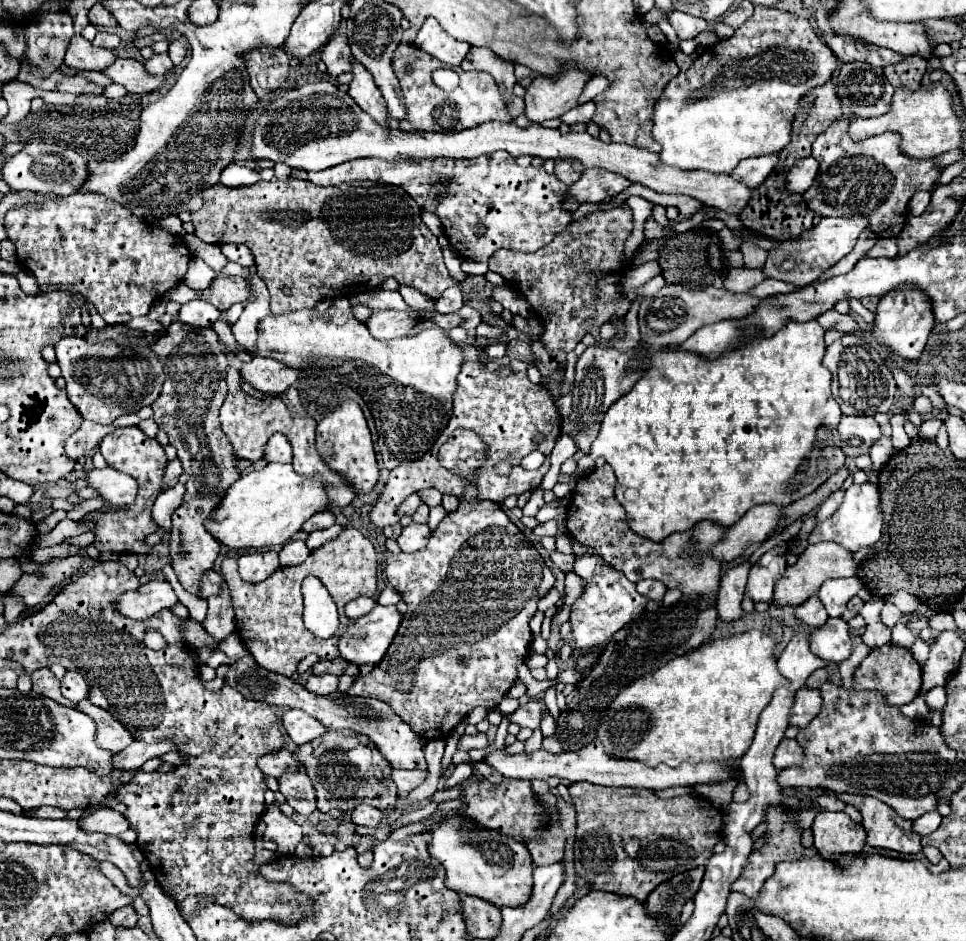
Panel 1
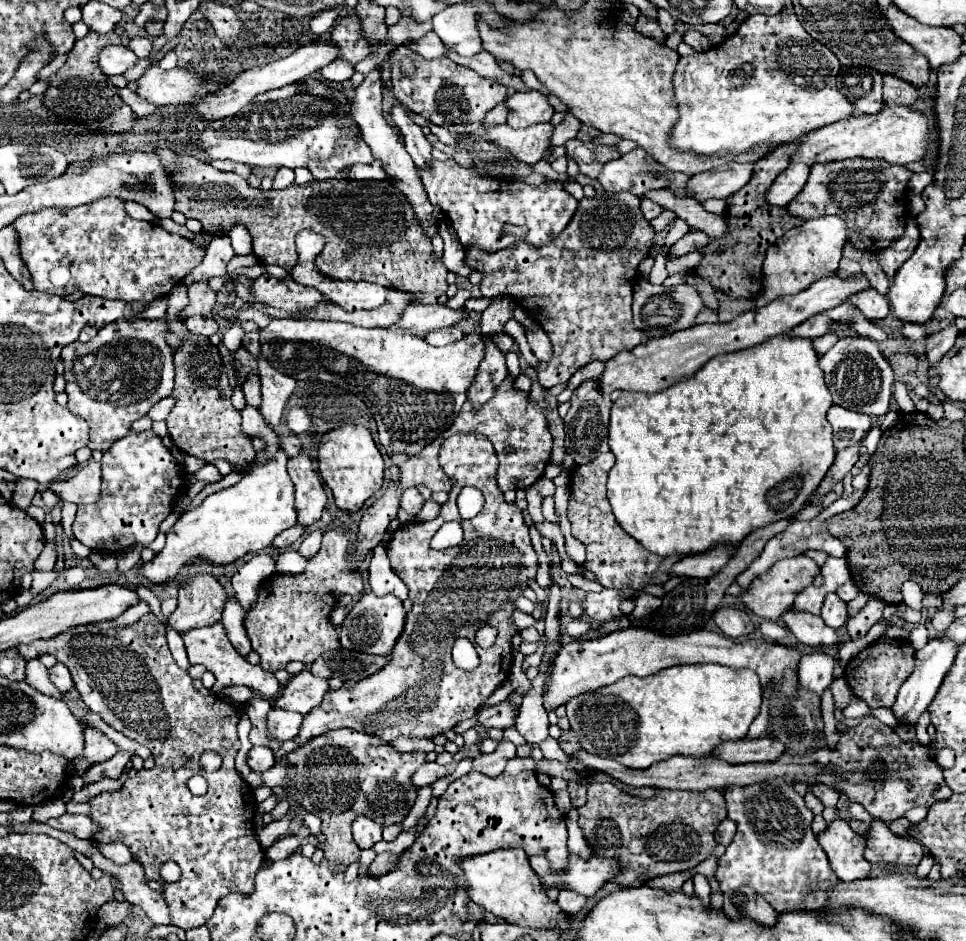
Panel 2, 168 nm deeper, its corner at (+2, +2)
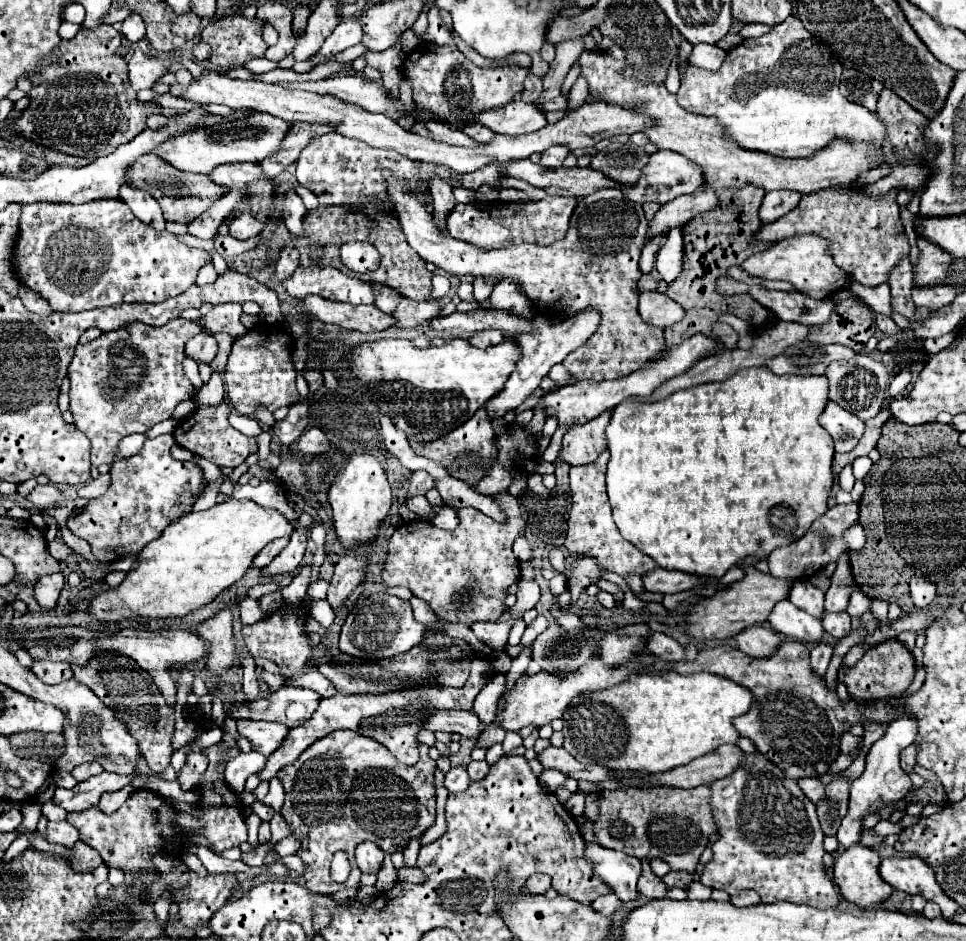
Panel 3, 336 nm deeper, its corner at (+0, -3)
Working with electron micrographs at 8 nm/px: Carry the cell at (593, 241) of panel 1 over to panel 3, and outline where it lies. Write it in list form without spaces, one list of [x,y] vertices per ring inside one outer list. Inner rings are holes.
[[[382,170],[382,174],[386,178],[388,196],[394,202],[396,216],[402,224],[406,240],[426,262],[432,262],[438,268],[442,268],[444,272],[454,274],[454,276],[472,274],[476,278],[478,276],[486,278],[486,280],[494,278],[498,282],[510,278],[518,284],[518,288],[534,304],[534,308],[538,312],[556,314],[562,320],[574,318],[574,314],[578,314],[586,308],[598,310],[598,314],[602,318],[598,330],[588,338],[586,344],[582,344],[578,350],[570,352],[566,356],[568,358],[566,362],[562,362],[574,380],[584,380],[584,378],[588,378],[588,380],[612,380],[612,378],[618,378],[618,376],[624,376],[624,374],[630,374],[630,372],[642,368],[652,356],[656,356],[660,350],[664,350],[662,328],[654,328],[654,326],[644,324],[640,314],[638,314],[638,286],[636,284],[642,276],[638,260],[640,260],[640,252],[642,252],[644,242],[646,242],[648,220],[644,216],[642,206],[638,202],[626,200],[620,188],[602,188],[602,190],[596,190],[596,194],[590,194],[590,196],[578,200],[574,214],[572,214],[568,234],[564,240],[558,240],[550,246],[514,244],[514,246],[506,246],[502,250],[482,250],[478,246],[468,246],[468,242],[460,242],[456,238],[450,238],[450,234],[444,234],[434,224],[432,214],[420,202],[416,192],[406,188],[406,182],[400,182],[400,178],[394,178],[394,174],[386,174],[386,170]]]

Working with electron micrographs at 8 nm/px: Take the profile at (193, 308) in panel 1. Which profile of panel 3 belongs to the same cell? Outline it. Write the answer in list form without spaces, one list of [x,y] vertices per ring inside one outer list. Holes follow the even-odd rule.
[[[198,332],[194,338],[190,338],[186,342],[186,356],[190,358],[198,358],[206,364],[212,362],[212,358],[216,356],[216,350],[218,350],[218,344],[216,344],[216,338],[208,332]]]

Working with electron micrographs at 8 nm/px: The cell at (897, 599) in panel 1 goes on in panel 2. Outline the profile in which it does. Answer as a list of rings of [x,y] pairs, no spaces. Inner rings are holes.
[[[906,581],[902,585],[902,595],[904,595],[904,603],[912,609],[922,609],[922,599],[926,597],[926,593],[920,589],[920,585],[916,585],[914,581]]]

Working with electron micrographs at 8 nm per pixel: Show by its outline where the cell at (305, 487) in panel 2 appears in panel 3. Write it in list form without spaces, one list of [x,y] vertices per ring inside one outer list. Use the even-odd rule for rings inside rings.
[[[308,526],[294,528],[290,536],[290,544],[264,568],[264,576],[282,576],[296,570],[304,558],[304,550],[308,542],[306,534],[308,534]]]

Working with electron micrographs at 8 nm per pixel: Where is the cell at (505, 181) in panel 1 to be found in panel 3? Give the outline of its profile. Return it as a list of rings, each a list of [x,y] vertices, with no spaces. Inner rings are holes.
[[[546,196],[540,202],[512,202],[512,208],[500,208],[500,204],[456,204],[446,218],[446,226],[452,238],[486,250],[522,242],[552,244],[566,236],[574,206],[576,198],[570,196]]]

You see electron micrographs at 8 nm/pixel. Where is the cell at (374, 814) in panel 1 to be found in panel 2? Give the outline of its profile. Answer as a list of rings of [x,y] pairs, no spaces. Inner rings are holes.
[[[358,817],[352,825],[352,833],[354,833],[354,841],[360,849],[370,849],[370,847],[374,847],[374,843],[382,841],[382,827],[372,823],[372,819],[368,819],[368,817]]]

